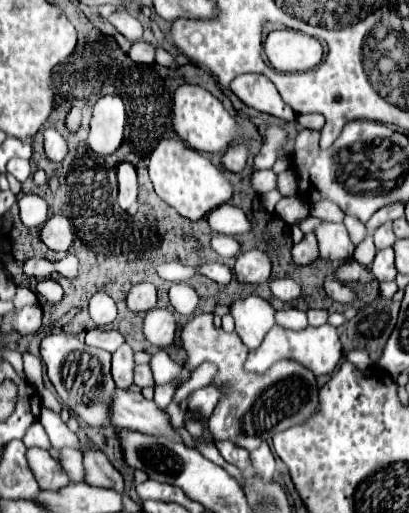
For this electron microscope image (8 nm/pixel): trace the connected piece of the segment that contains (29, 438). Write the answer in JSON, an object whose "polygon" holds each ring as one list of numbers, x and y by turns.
{"polygon":[[39,421,33,423,27,429,22,441,27,447,43,447,43,449,51,447,49,437,47,437,47,433,45,433,45,429,43,429,43,425]]}

